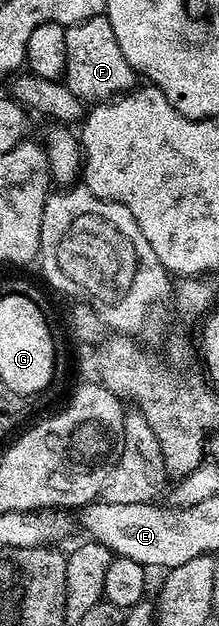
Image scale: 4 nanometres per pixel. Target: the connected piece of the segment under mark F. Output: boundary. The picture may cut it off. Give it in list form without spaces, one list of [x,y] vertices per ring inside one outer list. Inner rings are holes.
[[[105,16],[86,18],[84,22],[74,22],[66,27],[65,60],[65,81],[69,92],[83,99],[84,103],[98,104],[136,89],[135,70],[129,60],[125,60],[125,52],[121,52],[121,44],[117,44],[117,36],[113,36],[113,28]]]

